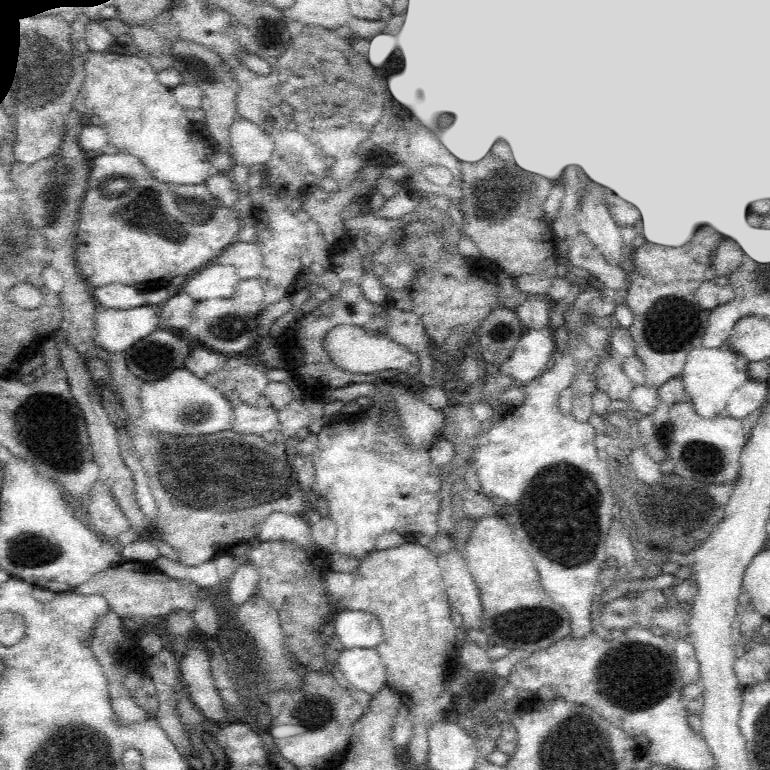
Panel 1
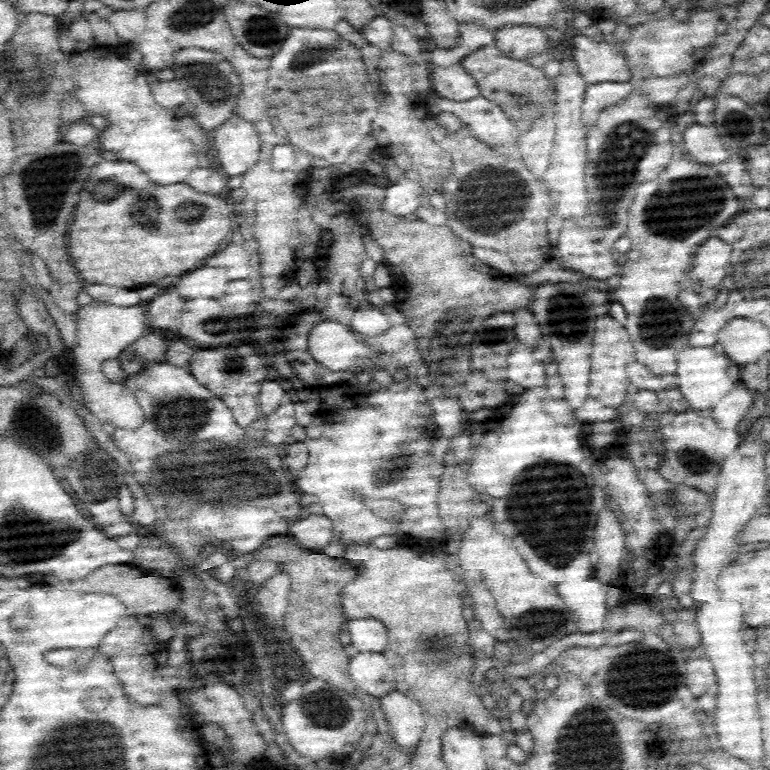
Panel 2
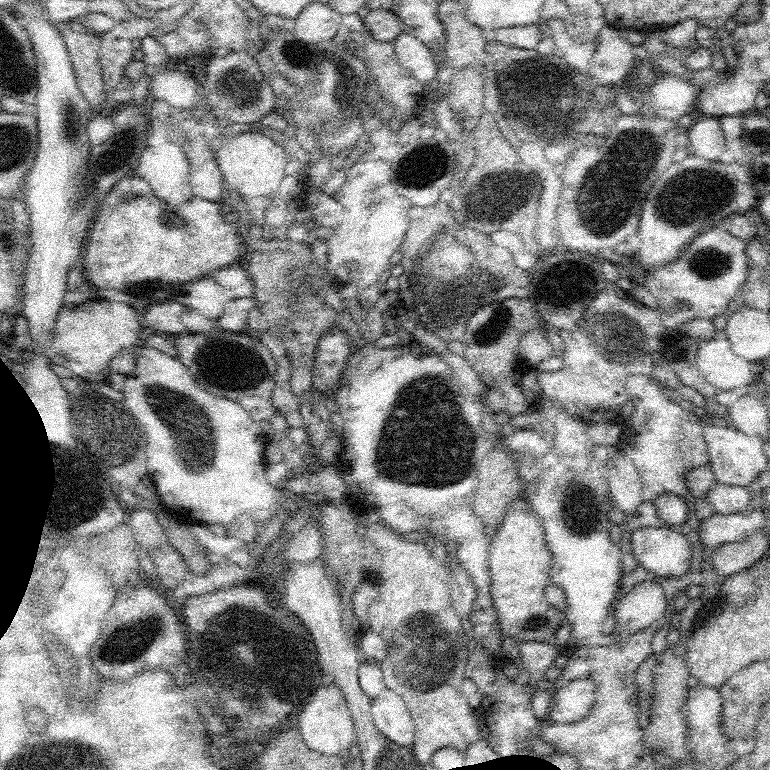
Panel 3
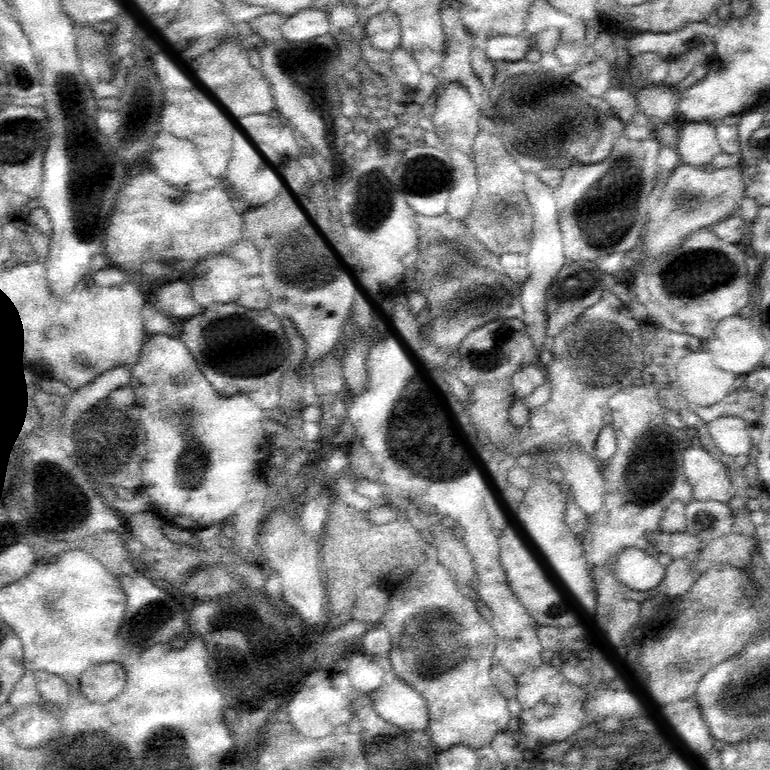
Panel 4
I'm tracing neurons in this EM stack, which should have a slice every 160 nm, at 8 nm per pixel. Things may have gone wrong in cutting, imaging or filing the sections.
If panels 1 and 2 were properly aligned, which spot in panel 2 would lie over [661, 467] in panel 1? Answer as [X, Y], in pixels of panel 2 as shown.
[651, 467]

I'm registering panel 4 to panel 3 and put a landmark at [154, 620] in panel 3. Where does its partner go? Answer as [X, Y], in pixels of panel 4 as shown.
[159, 615]

